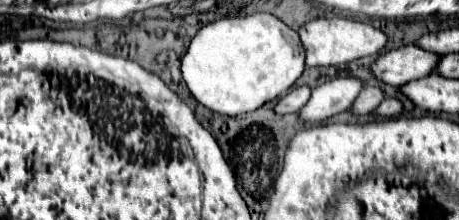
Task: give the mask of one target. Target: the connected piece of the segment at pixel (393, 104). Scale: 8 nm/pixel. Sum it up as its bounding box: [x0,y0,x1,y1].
[375,97,403,117]

